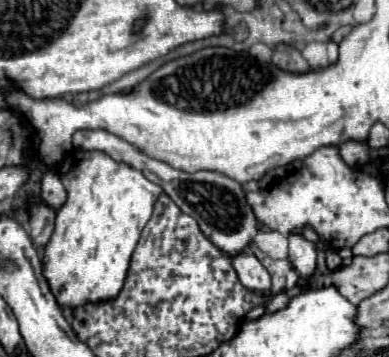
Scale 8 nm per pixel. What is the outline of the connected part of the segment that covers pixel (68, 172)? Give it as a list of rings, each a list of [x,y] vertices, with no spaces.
[[[73,150],[69,158],[63,160],[59,176],[67,190],[67,202],[57,212],[55,232],[45,244],[43,252],[43,276],[61,308],[75,310],[85,304],[99,304],[115,300],[125,284],[131,254],[139,242],[143,226],[151,218],[151,210],[163,188],[149,182],[139,170],[115,162],[105,152],[83,152]]]

